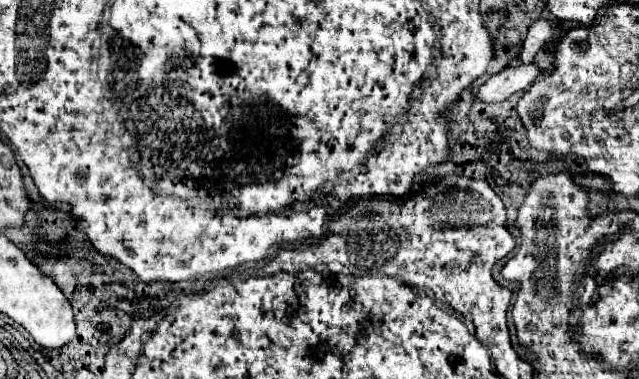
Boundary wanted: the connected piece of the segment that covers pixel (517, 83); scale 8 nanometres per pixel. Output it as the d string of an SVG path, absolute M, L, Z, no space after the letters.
M518 65L518 67L506 67L500 73L492 75L478 91L478 97L486 103L500 103L508 99L516 91L524 91L536 81L540 75L540 69L530 65Z

